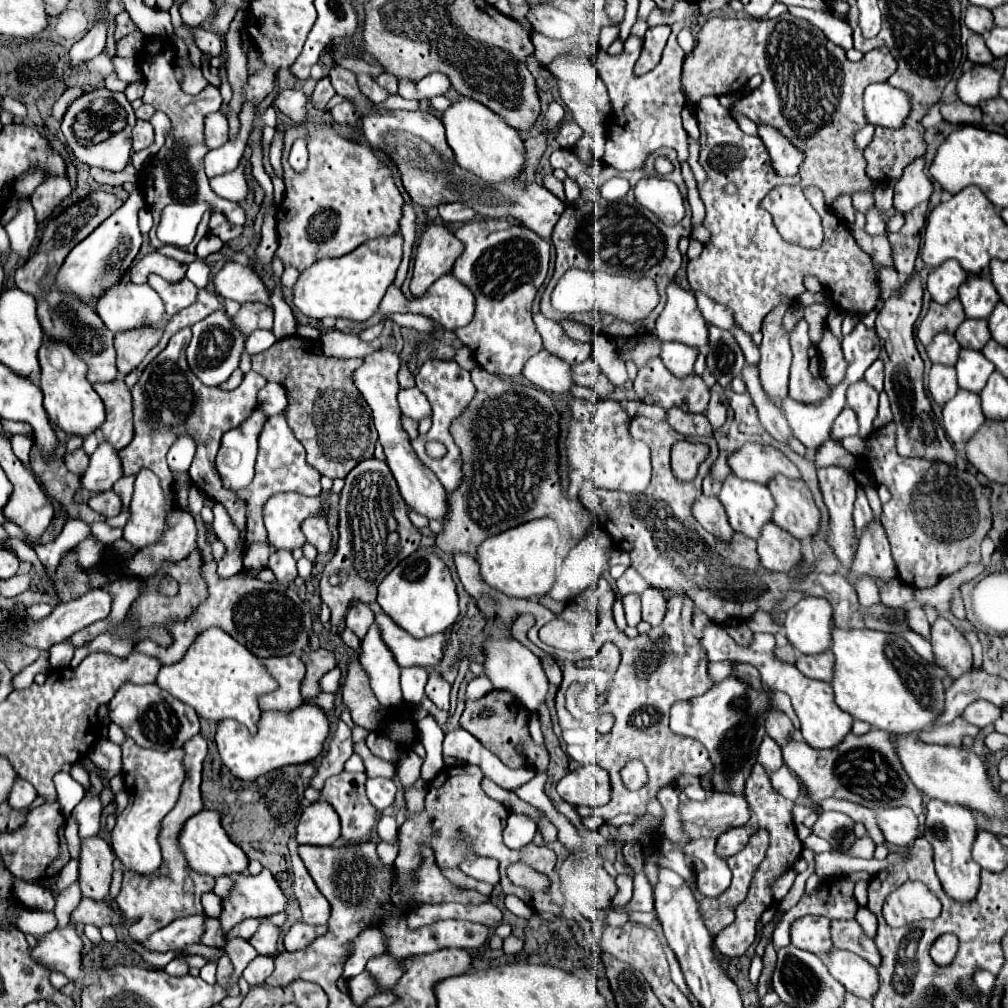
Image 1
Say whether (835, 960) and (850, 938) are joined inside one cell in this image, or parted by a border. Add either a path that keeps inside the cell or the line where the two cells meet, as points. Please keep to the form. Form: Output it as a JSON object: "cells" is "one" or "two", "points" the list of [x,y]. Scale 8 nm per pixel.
{"cells":"two","points":[[833,948],[851,951],[852,953],[855,953],[856,955],[862,957],[862,959],[865,959],[868,963],[871,963],[876,968]]}

